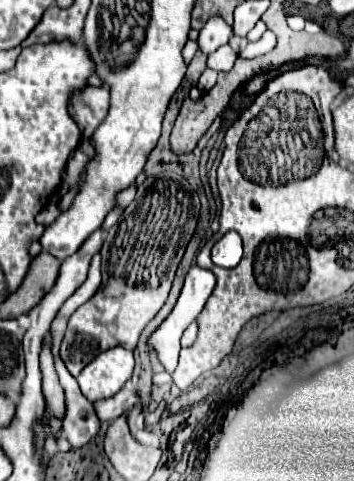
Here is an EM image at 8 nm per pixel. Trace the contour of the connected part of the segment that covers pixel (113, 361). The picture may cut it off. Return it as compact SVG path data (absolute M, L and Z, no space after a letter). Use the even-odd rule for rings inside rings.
M122 346L100 353L78 375L78 385L88 401L112 397L132 377L134 355Z

